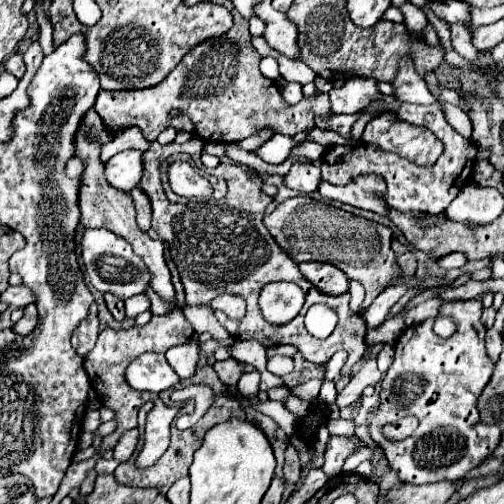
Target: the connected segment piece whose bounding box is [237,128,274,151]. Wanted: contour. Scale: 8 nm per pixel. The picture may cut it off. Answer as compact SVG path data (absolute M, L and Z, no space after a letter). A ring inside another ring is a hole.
M265 128L247 139L238 142L237 145L246 151L253 151L270 139L273 135L274 132L270 128Z

